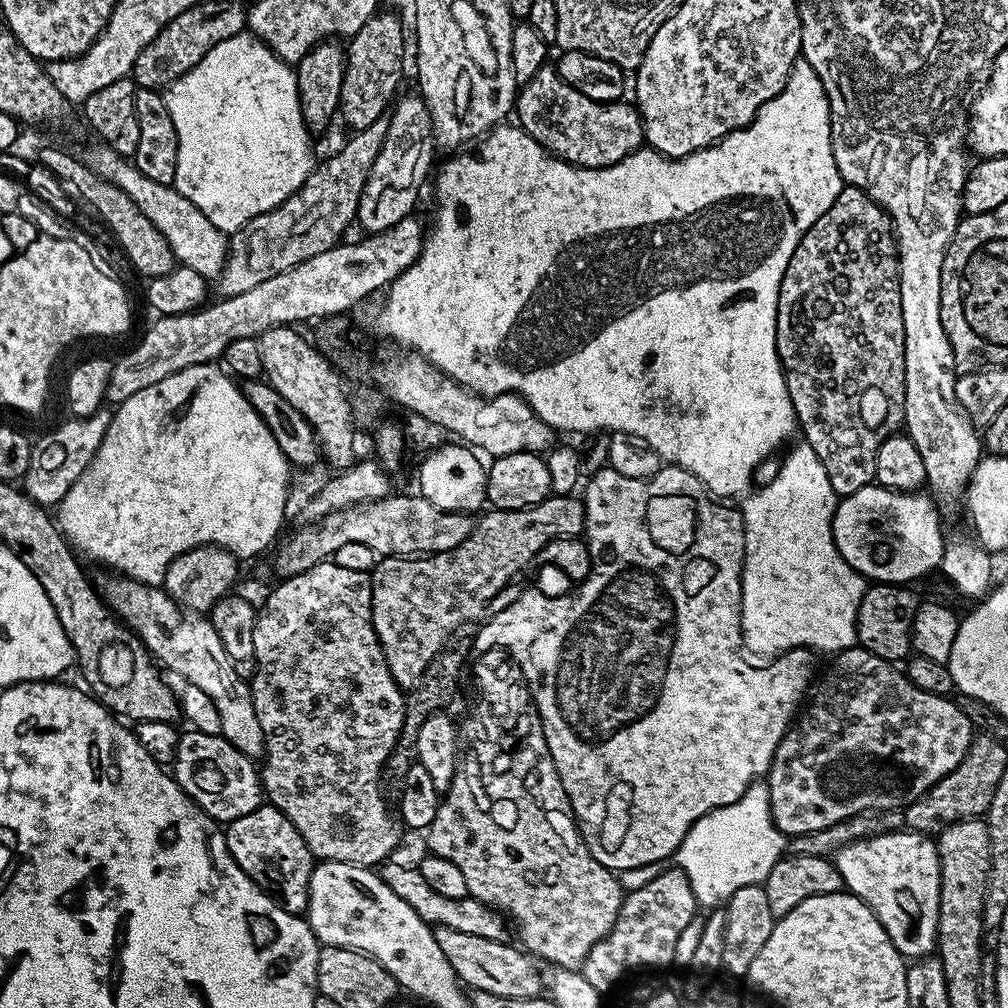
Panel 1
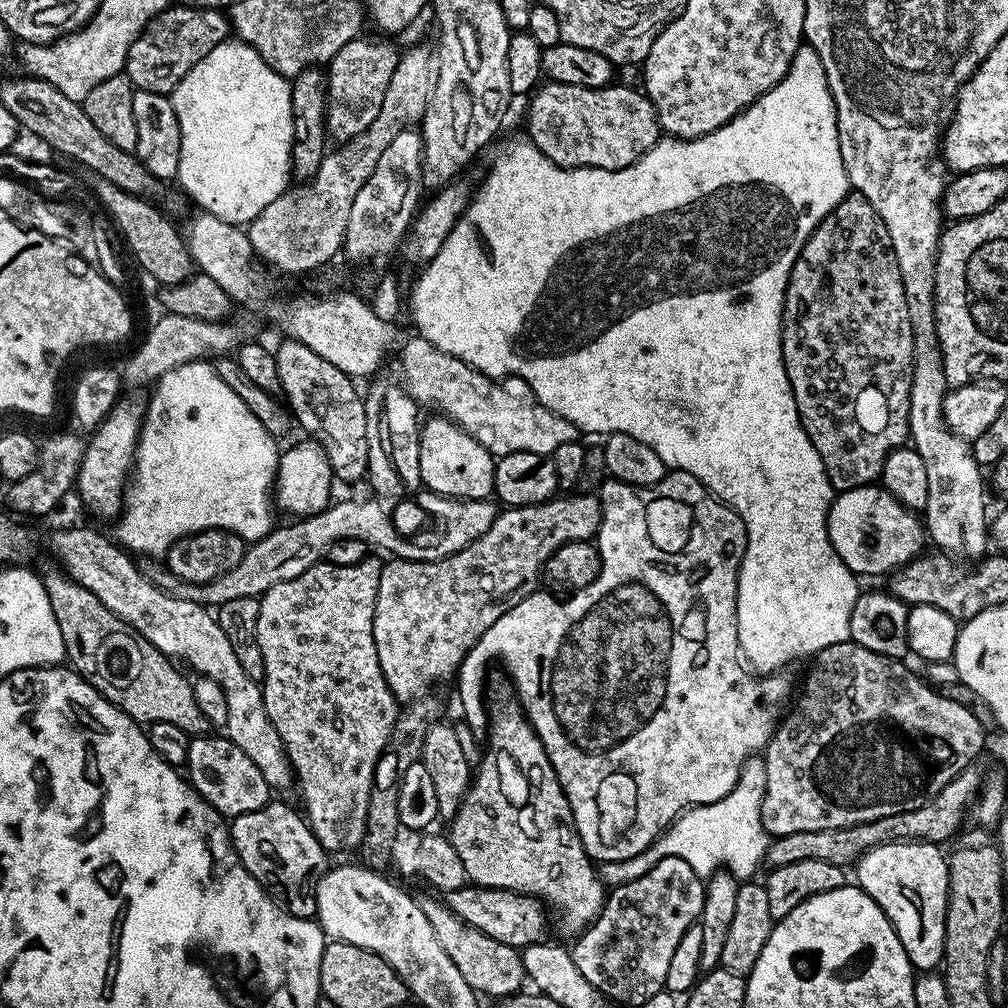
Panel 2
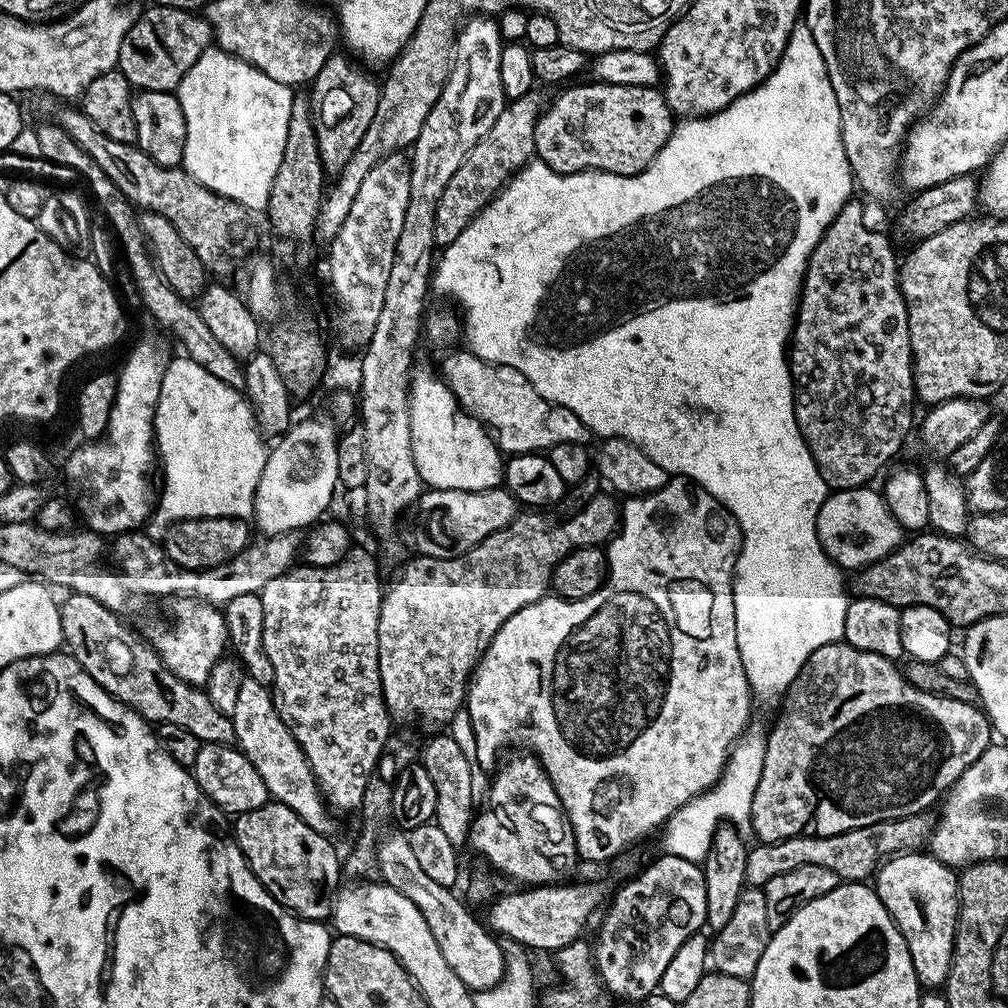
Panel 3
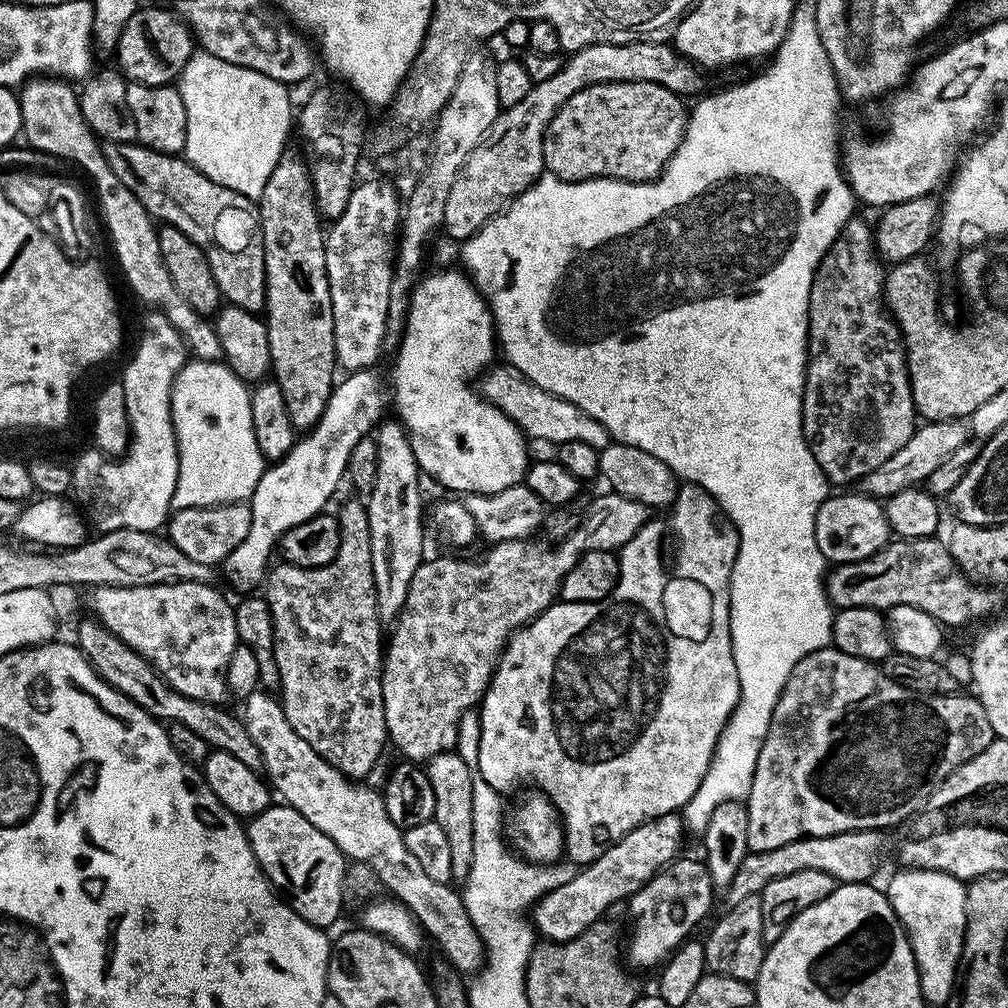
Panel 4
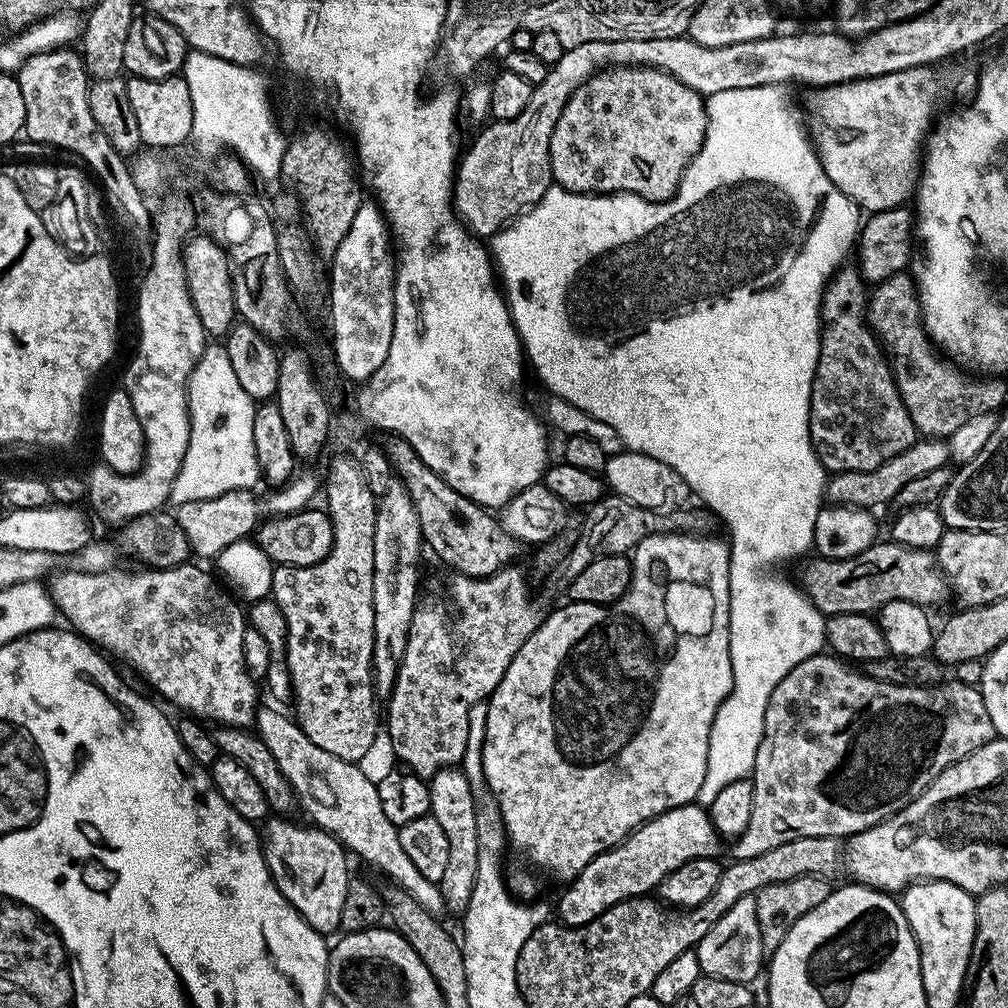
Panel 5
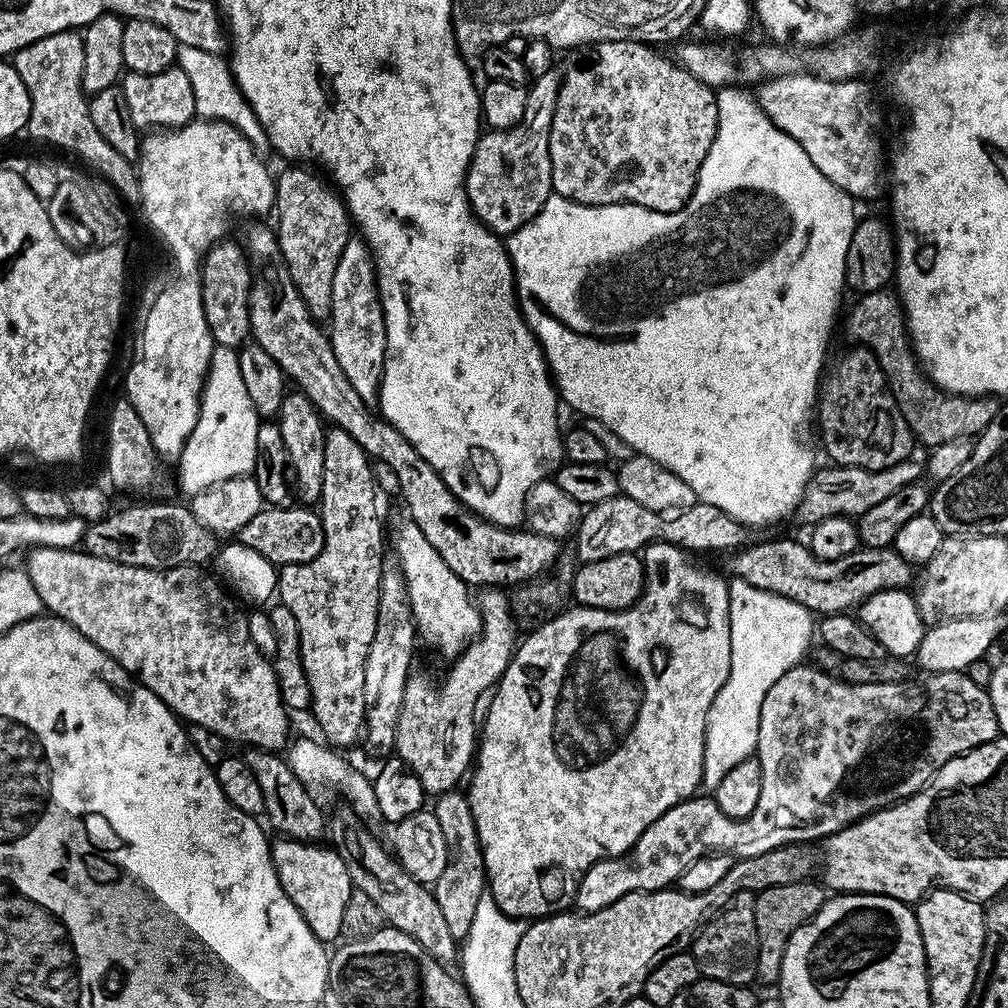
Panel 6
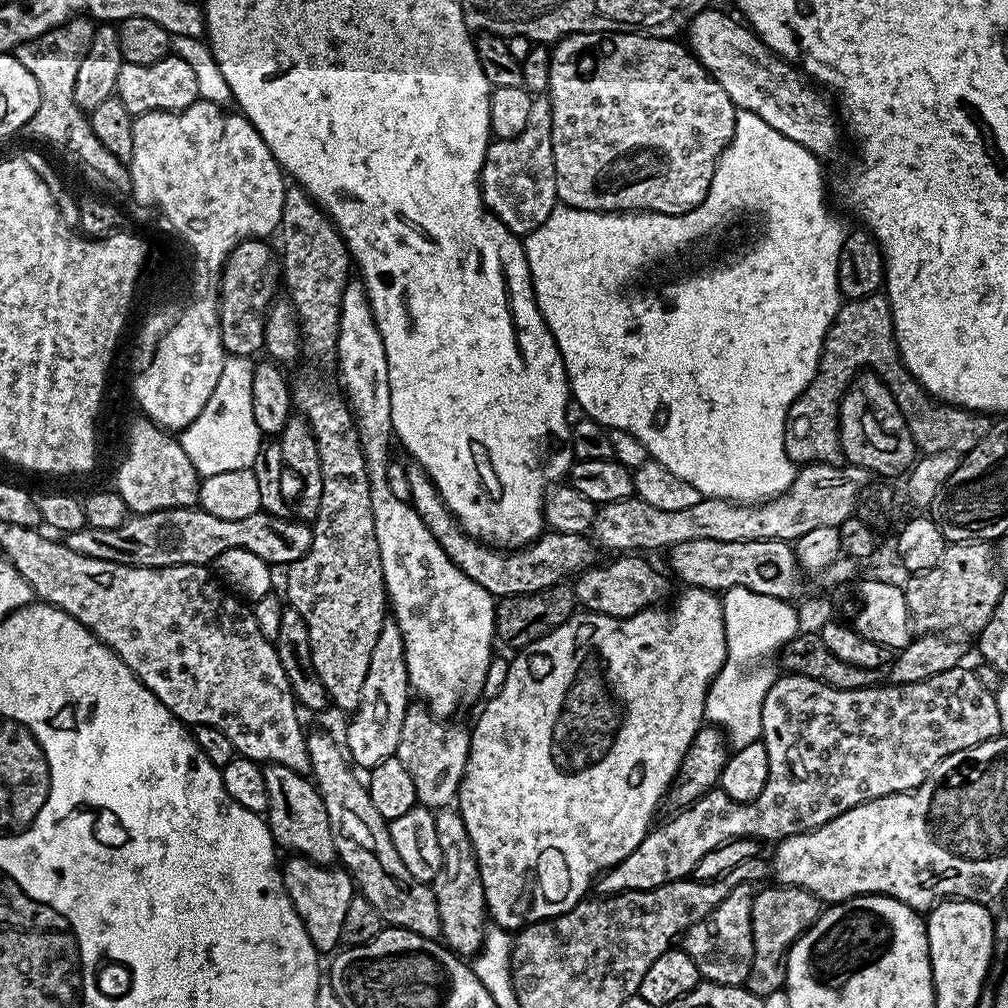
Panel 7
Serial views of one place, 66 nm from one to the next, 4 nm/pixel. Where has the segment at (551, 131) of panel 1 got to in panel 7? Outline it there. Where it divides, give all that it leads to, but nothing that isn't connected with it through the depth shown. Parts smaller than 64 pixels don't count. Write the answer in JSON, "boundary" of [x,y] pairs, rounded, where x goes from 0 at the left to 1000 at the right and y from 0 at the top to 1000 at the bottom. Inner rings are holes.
{"boundary":[[[570,32],[547,45],[546,85],[542,97],[548,106],[552,197],[559,205],[576,206],[582,210],[652,210],[662,214],[676,214],[691,206],[700,196],[714,155],[726,140],[732,108],[724,93],[712,85],[712,81],[696,66],[693,60],[676,44],[671,40],[658,40],[655,34],[639,32]]]}

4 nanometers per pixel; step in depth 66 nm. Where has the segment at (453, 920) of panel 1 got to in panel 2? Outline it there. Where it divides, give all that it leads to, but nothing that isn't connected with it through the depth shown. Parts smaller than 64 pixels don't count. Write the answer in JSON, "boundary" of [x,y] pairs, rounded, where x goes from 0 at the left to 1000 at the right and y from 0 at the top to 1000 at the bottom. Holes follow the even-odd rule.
{"boundary":[[[461,879],[443,886],[442,900],[458,915],[470,919],[470,923],[478,923],[482,931],[490,931],[490,935],[498,935],[513,942],[535,937],[544,925],[544,909],[540,906],[540,893],[531,889],[508,885],[506,882],[478,881]]]}

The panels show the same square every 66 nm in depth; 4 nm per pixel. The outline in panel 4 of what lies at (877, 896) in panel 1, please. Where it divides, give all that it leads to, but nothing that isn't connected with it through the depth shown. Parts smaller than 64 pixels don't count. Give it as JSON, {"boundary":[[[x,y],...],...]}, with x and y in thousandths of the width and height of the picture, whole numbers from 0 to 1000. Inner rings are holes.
{"boundary":[[[897,861],[892,864],[886,867],[879,880],[879,888],[901,927],[909,951],[913,985],[917,988],[918,997],[939,997],[950,980],[952,947],[956,941],[960,886],[957,874],[922,861]]]}

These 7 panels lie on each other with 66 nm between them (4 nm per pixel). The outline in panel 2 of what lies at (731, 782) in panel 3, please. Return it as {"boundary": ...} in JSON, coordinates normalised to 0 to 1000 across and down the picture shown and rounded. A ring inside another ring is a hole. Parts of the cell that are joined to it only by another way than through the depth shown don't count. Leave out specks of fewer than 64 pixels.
{"boundary":[[[753,749],[745,750],[734,766],[732,776],[720,792],[707,798],[692,798],[675,807],[667,820],[648,835],[637,847],[620,853],[604,853],[596,856],[593,868],[600,878],[624,877],[629,871],[641,867],[658,849],[672,849],[681,855],[696,871],[707,869],[715,862],[721,863],[738,875],[753,863],[762,848],[764,830],[756,817],[756,792],[760,788],[760,760]]]}

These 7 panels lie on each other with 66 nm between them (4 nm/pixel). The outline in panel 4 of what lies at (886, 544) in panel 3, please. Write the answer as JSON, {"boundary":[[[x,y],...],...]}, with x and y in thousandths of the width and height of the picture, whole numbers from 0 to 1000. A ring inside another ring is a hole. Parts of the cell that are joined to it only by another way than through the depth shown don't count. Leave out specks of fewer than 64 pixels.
{"boundary":[[[825,490],[813,500],[808,518],[808,530],[812,538],[812,546],[815,546],[818,557],[826,561],[863,554],[863,550],[867,550],[882,539],[883,525],[881,516],[877,513],[876,499],[860,490],[852,491]]]}

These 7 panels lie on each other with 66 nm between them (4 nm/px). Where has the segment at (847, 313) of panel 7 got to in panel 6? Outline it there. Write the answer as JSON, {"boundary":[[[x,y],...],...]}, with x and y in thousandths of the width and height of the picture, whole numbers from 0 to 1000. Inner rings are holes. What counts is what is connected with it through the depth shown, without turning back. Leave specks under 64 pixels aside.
{"boundary":[[[888,289],[859,290],[841,310],[841,329],[856,343],[869,352],[881,374],[881,384],[885,387],[890,403],[895,407],[903,423],[906,434],[924,446],[946,435],[961,433],[967,435],[986,419],[993,398],[986,393],[946,393],[936,389],[921,376],[913,364],[905,339],[901,335],[901,320],[897,318],[897,305]]]}

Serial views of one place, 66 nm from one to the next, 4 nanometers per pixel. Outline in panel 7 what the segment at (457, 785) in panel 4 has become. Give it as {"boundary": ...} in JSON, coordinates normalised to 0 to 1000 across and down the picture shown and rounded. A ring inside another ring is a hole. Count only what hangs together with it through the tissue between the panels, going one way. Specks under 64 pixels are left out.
{"boundary":[[[451,801],[436,803],[433,806],[433,818],[435,819],[435,839],[438,842],[438,859],[427,876],[431,891],[435,895],[437,929],[439,936],[447,940],[453,948],[468,950],[480,938],[480,926],[486,917],[482,887],[478,879],[478,867],[474,863],[474,851],[470,847],[470,835],[466,835],[466,826],[462,823],[462,815],[458,813],[458,808]]]}

